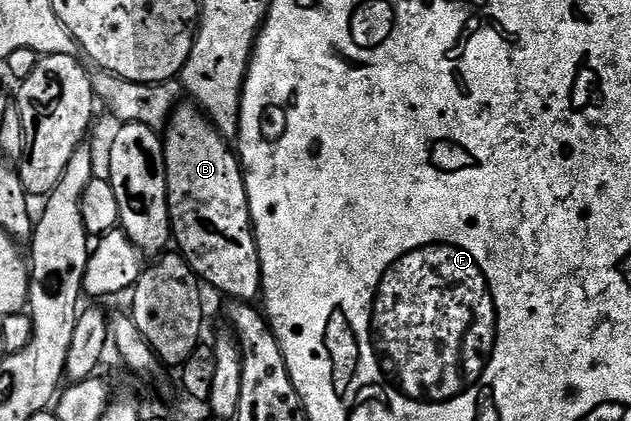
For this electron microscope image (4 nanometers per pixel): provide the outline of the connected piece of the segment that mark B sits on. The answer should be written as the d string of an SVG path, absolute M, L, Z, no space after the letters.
M184 104L172 110L162 133L175 248L205 286L213 285L232 301L255 302L262 293L260 256L252 233L244 171L237 154L228 150L229 142L212 126L208 114L195 104Z

